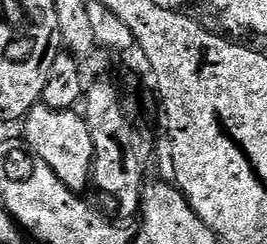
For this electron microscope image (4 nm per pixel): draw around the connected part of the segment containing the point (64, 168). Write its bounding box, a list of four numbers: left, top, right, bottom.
[21,104,94,192]

